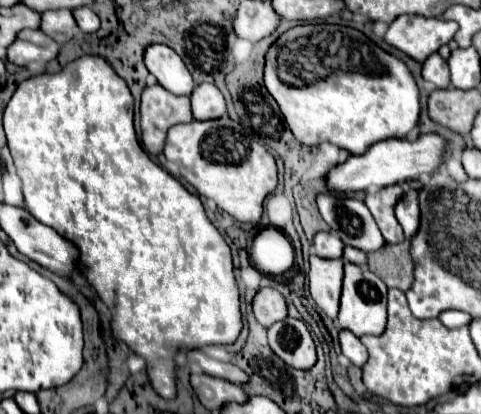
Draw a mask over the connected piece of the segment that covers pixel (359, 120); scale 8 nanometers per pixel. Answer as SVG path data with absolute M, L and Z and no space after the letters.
M304 24L284 32L266 54L264 84L280 104L294 136L306 146L332 142L346 148L350 154L362 154L368 146L380 140L394 136L404 138L418 124L420 90L410 68L404 60L382 50L356 28L338 24Z

